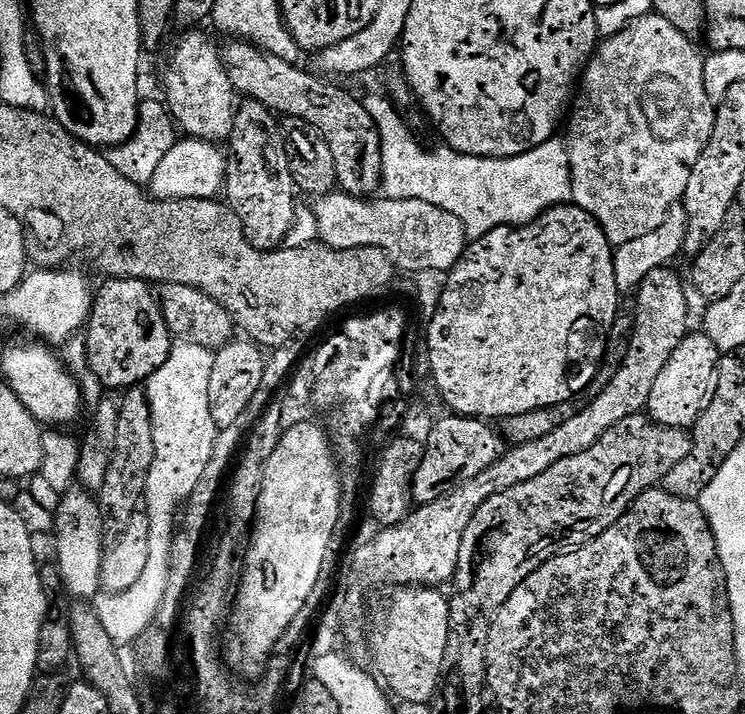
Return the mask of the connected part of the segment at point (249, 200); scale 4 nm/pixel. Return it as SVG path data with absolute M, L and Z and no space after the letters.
M245 99L236 109L236 117L232 120L232 134L230 145L232 152L228 156L228 179L225 180L222 189L229 208L238 214L238 218L244 227L244 233L248 241L259 252L271 252L283 245L290 230L296 224L296 209L298 207L298 189L294 178L290 174L290 162L286 154L286 132L278 119L277 113L270 111L262 102Z

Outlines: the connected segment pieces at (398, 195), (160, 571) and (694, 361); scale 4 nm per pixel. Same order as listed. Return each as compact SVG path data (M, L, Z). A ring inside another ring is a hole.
M383 95L367 97L368 112L376 123L376 131L380 134L382 146L382 162L380 163L380 179L382 192L390 200L417 200L430 202L430 206L438 206L448 213L454 214L458 222L468 232L469 237L484 236L490 230L501 228L507 224L519 226L528 224L541 216L547 208L559 208L567 205L572 198L572 175L570 174L570 158L568 145L563 139L547 140L542 146L530 150L526 154L518 154L514 158L478 158L455 152L447 146L440 148L423 148L406 122L395 112L391 101Z
M185 340L173 343L170 358L158 366L158 370L147 380L146 393L152 426L154 428L154 466L146 482L143 499L150 522L152 556L146 561L137 600L120 598L113 606L116 617L104 620L105 628L112 635L115 645L123 646L133 640L139 641L157 621L157 614L164 604L167 578L170 568L172 538L176 535L178 517L194 492L206 462L209 462L218 433L214 418L210 418L210 374L214 371L216 352L206 346L191 344Z
M696 330L684 337L684 341L670 354L670 362L666 362L662 374L658 374L653 388L650 390L646 414L654 422L662 426L675 428L696 427L702 414L714 402L714 390L718 390L718 370L722 353L716 349L714 342ZM696 332L696 333L695 333Z

